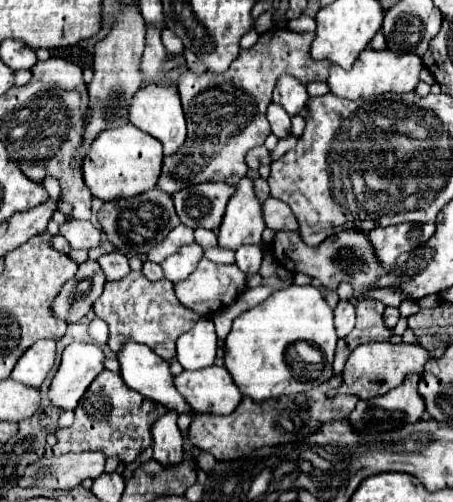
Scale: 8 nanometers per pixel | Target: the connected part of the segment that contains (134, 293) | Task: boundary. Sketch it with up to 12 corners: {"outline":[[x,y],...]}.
{"outline":[[106,282],[94,312],[108,346],[134,340],[166,362],[200,320],[172,282]]}

